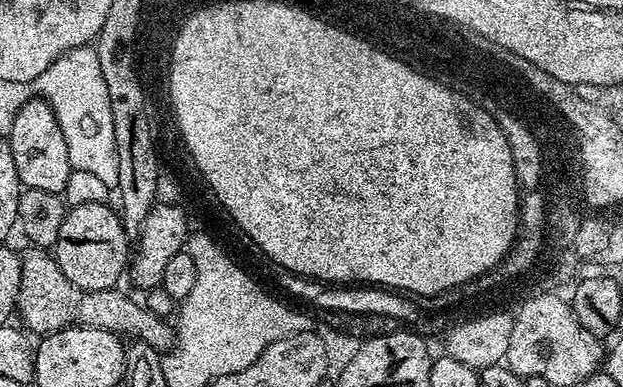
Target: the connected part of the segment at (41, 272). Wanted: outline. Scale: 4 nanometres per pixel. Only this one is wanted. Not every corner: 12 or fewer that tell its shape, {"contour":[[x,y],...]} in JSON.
{"contour":[[46,249],[22,251],[16,315],[43,337],[95,327],[165,353],[169,318],[121,289],[77,288]]}

